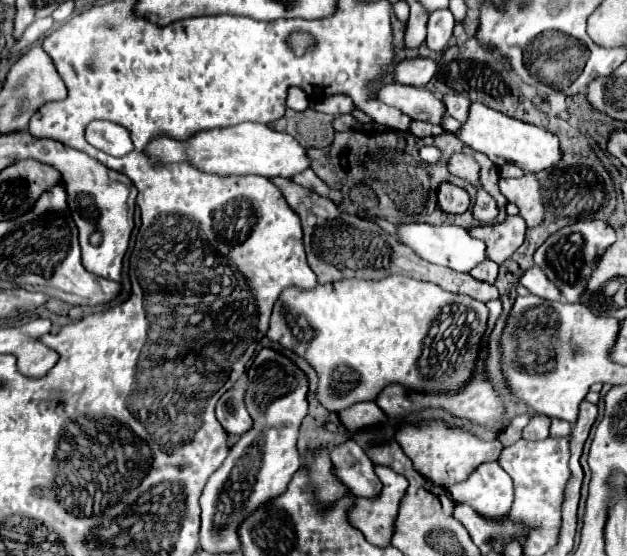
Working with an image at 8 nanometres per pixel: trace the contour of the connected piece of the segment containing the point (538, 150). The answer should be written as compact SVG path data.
M479 102L471 104L469 118L463 124L463 128L457 132L457 136L473 150L487 154L495 166L503 166L503 164L511 162L511 164L517 164L519 168L523 168L525 172L539 172L539 170L557 166L559 158L563 158L559 138L555 134L547 132L545 128L509 118L509 116L505 116L485 104L479 104Z

